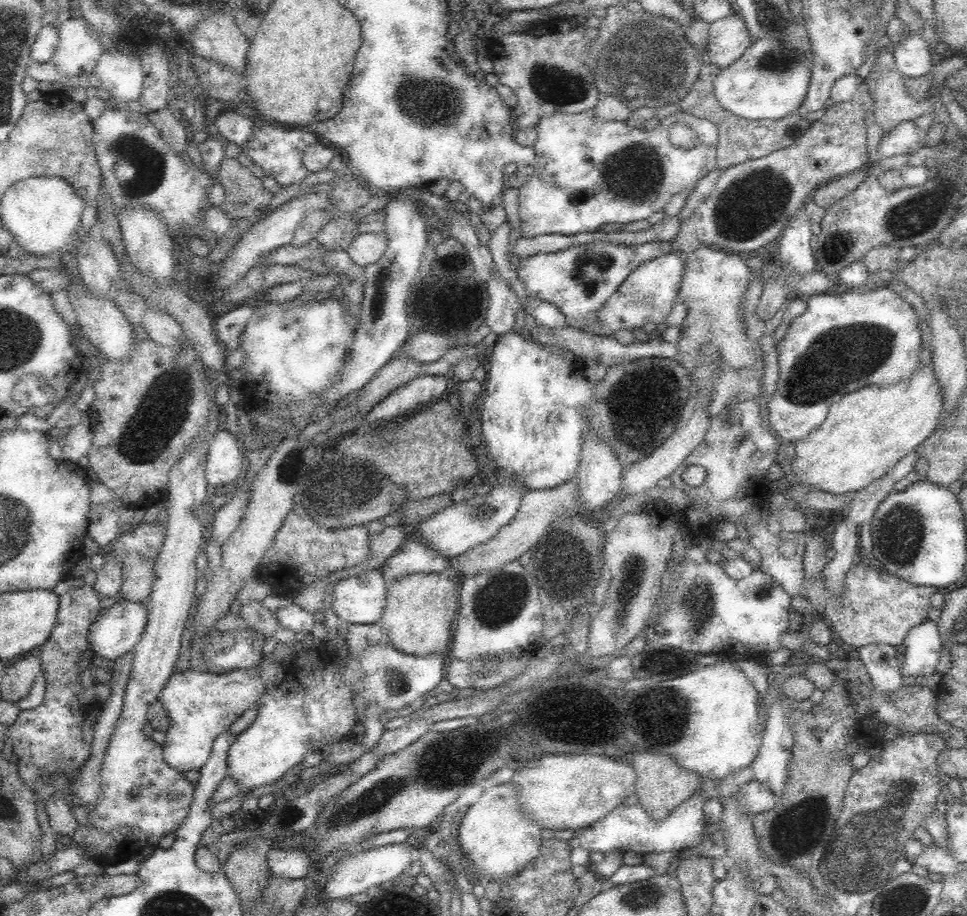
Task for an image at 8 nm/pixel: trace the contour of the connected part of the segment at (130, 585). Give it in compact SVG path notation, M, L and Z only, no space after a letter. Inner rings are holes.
M132 552L122 560L121 575L123 599L140 604L147 600L154 578L153 560L140 556L140 553Z

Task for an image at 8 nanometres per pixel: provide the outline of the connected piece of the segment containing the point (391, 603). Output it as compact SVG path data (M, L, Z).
M404 574L387 586L385 607L379 622L392 647L410 656L449 654L450 624L460 608L458 590L452 579L439 574Z

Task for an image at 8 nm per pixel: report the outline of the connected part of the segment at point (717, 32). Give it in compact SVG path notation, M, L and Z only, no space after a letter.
M732 12L709 24L705 61L724 68L742 56L751 42L744 19L738 12Z

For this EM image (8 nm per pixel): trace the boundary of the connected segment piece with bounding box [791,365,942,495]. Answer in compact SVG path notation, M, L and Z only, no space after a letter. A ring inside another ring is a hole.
M930 365L920 366L918 372L894 386L870 386L844 396L830 406L820 426L792 443L795 457L791 473L801 484L835 495L866 488L933 433L942 412L939 388Z

